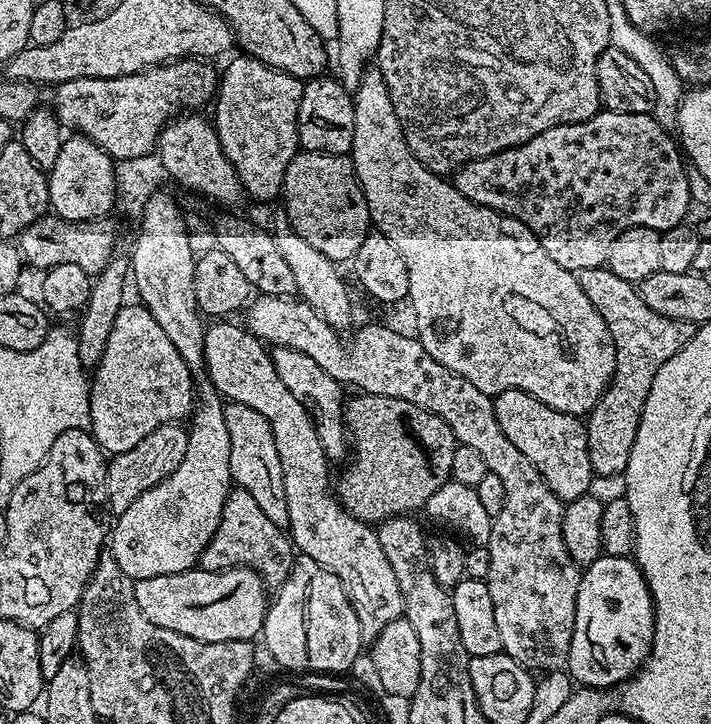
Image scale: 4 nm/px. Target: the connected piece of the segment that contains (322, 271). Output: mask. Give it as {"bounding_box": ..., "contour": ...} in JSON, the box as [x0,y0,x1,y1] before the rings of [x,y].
{"bounding_box":[274,226,353,330],"contour":[[[287,226],[275,229],[274,235],[282,258],[286,258],[290,270],[294,270],[299,299],[324,316],[332,328],[345,330],[344,328],[349,327],[348,329],[351,329],[353,327],[352,296],[348,293],[348,284],[344,281],[343,274],[336,269],[339,268],[337,261],[326,258],[326,254],[322,254],[322,250],[310,246],[310,242],[306,242],[306,238],[302,238]]]}

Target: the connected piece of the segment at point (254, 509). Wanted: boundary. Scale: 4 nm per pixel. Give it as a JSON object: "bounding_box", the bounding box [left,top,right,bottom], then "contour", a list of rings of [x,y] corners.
{"bounding_box":[199,487,294,590],"contour":[[[233,487],[226,498],[220,524],[200,556],[199,567],[208,572],[221,572],[227,568],[253,568],[269,589],[276,590],[290,574],[293,559],[294,545],[285,529],[266,518],[266,513],[258,507],[258,502],[254,502],[254,497],[246,489]]]}

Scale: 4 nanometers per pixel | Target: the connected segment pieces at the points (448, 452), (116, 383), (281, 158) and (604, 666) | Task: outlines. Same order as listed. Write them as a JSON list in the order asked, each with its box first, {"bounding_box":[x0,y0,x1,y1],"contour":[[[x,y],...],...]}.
[{"bounding_box":[338,394,456,526],"contour":[[[356,394],[353,400],[351,397],[345,403],[344,423],[350,433],[350,459],[343,465],[344,473],[338,476],[338,495],[345,510],[365,524],[376,526],[392,516],[419,513],[430,494],[450,479],[456,436],[438,414],[414,406],[414,402],[406,402],[402,398]]]},{"bounding_box":[90,302,196,454],"contour":[[[139,302],[125,303],[124,307],[118,310],[118,318],[114,318],[114,330],[110,330],[106,350],[90,376],[90,422],[92,423],[90,431],[92,437],[100,443],[105,453],[115,454],[131,450],[134,446],[138,446],[138,442],[142,442],[142,438],[146,438],[146,434],[158,430],[158,426],[187,421],[192,415],[195,399],[196,389],[192,383],[192,372],[186,366],[186,362],[182,360],[182,354],[178,354],[178,350],[174,348],[174,342],[170,342],[170,338],[166,338],[162,326],[158,326],[158,322],[154,322],[154,314],[150,314],[150,310]]]},{"bounding_box":[214,54,304,200],"contour":[[[247,54],[233,55],[224,72],[219,73],[218,87],[214,97],[216,116],[214,127],[218,134],[218,142],[226,154],[226,158],[234,166],[240,179],[240,187],[256,200],[272,200],[284,190],[286,166],[296,156],[300,148],[298,138],[298,102],[302,102],[304,84],[298,78],[286,74],[277,68],[266,66],[261,60],[255,60]]]},{"bounding_box":[567,554,656,688],"contour":[[[601,554],[593,564],[583,569],[580,578],[567,671],[572,672],[577,685],[585,688],[616,687],[623,680],[630,679],[639,668],[644,667],[644,661],[652,653],[655,621],[656,611],[652,605],[652,595],[635,559],[632,556]]]}]

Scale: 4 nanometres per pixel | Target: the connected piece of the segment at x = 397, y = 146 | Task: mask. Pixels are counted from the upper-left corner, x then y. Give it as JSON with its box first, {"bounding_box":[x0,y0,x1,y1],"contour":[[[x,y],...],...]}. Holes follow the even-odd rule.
{"bounding_box":[351,66,616,417],"contour":[[[372,66],[364,73],[362,82],[354,94],[356,105],[354,106],[354,142],[352,143],[351,158],[352,165],[356,171],[358,182],[364,191],[364,197],[368,203],[368,219],[374,225],[375,231],[380,232],[406,258],[406,270],[410,274],[410,290],[408,291],[407,303],[412,304],[412,312],[416,315],[415,335],[418,337],[421,346],[446,370],[466,378],[473,386],[478,386],[482,394],[495,398],[506,390],[522,390],[558,410],[562,414],[571,416],[587,417],[597,402],[602,398],[602,394],[612,382],[612,376],[616,372],[616,343],[594,302],[586,298],[586,293],[582,291],[580,277],[577,273],[566,270],[566,266],[558,266],[550,254],[542,246],[542,242],[533,234],[521,220],[511,220],[505,217],[504,213],[496,212],[493,208],[487,208],[481,204],[474,203],[470,198],[466,198],[456,189],[455,183],[443,175],[431,172],[410,150],[410,146],[404,137],[402,122],[398,122],[398,114],[394,110],[394,102],[388,93],[386,82],[382,78],[380,69]],[[444,324],[456,324],[449,332],[444,332]]]}

